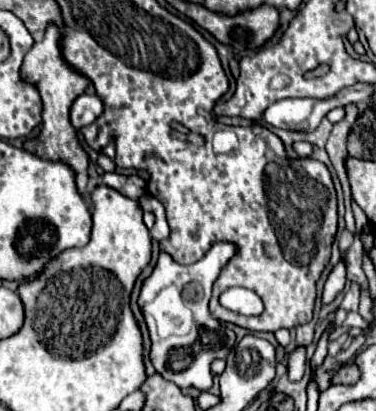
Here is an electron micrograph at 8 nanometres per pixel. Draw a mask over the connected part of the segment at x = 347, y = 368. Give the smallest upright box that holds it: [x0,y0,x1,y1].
[332,365,360,383]

